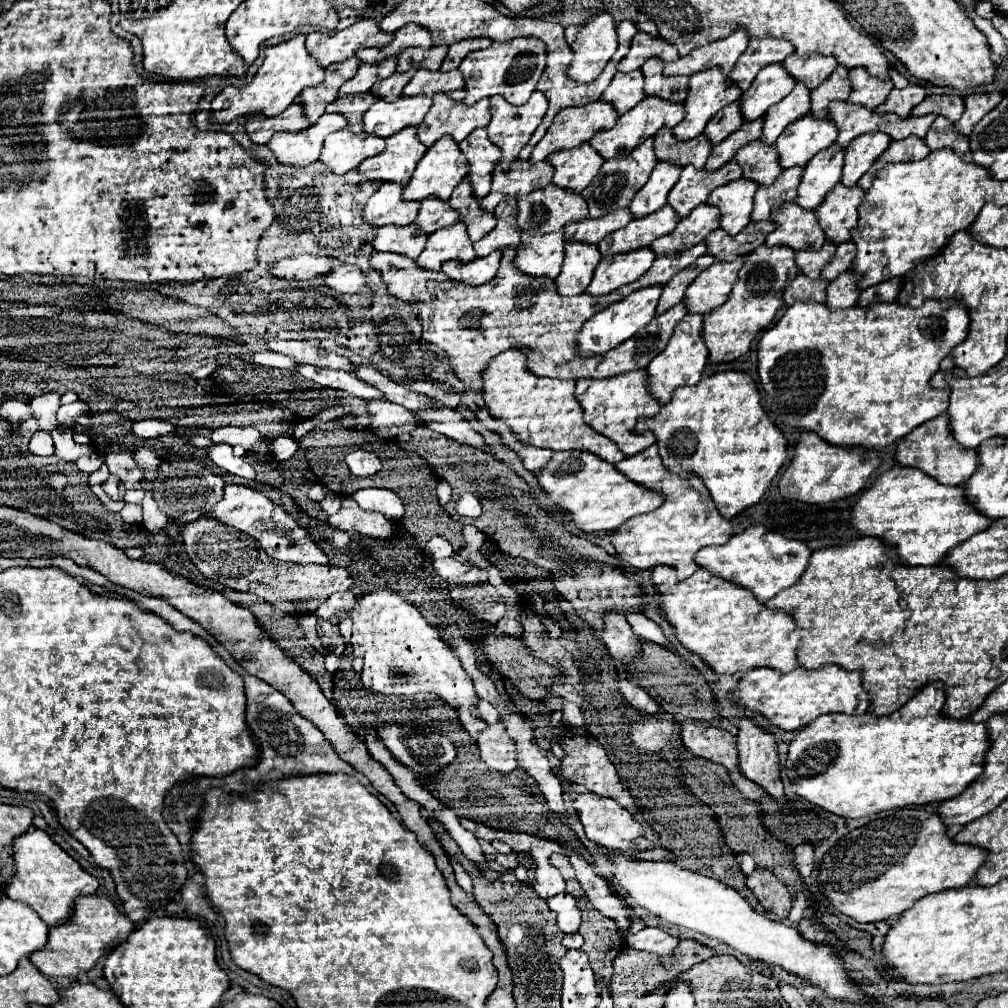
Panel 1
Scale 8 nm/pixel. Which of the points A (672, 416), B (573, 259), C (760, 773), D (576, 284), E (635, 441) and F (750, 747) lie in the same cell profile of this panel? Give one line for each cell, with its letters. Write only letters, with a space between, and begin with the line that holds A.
A
B D
C F
E

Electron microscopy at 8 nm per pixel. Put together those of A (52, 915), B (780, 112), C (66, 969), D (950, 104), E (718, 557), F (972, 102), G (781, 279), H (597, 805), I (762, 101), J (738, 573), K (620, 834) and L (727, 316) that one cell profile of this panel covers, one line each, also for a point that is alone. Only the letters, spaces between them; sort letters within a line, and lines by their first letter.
A
B
C
D
E J
F
G L
H K
I

